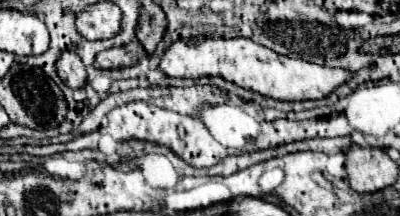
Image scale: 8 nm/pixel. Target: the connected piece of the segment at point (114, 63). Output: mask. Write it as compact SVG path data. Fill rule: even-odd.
M134 40L128 46L100 52L94 60L94 66L100 70L118 70L118 68L136 66L144 56L146 56L146 52L144 52L142 44L138 40Z

